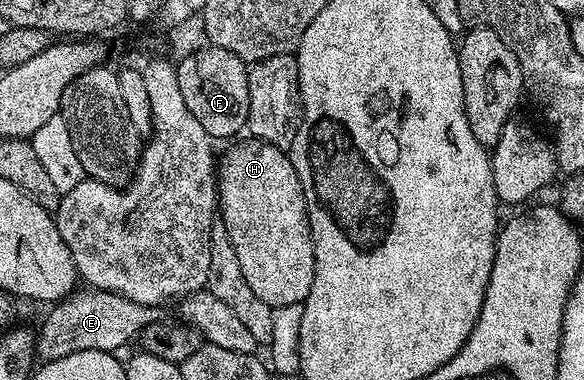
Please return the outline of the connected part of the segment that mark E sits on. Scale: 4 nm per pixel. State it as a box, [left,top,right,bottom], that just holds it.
[35,288,164,361]

